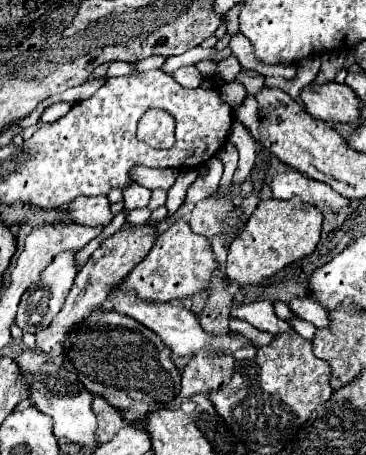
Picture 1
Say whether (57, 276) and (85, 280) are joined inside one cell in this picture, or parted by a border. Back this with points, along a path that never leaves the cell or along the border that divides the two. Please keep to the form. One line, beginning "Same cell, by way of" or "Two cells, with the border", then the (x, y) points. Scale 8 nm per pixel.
Two cells, with the border (35, 334), (47, 329), (54, 317), (62, 310), (79, 268)

